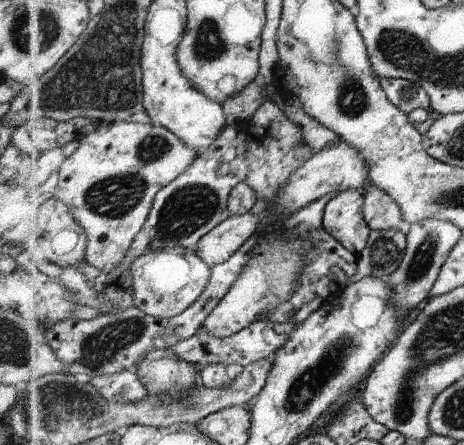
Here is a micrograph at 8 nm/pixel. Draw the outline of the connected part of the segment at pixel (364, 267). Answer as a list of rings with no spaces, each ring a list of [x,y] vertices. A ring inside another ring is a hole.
[[[372,230],[367,246],[358,255],[356,273],[340,280],[348,285],[362,278],[379,277],[384,281],[399,270],[399,262],[406,252],[406,234],[399,230]]]

